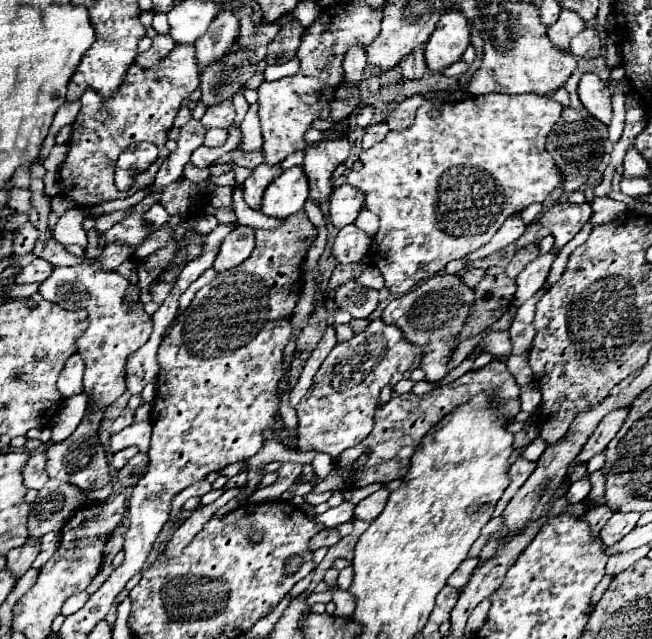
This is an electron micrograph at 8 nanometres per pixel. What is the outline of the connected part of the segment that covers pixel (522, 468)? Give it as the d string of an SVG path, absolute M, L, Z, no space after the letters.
M518 456L516 462L512 464L510 468L510 486L506 488L506 492L502 494L502 498L498 500L496 504L496 510L494 510L494 516L500 516L506 508L506 502L510 502L510 498L516 494L516 490L522 486L522 482L534 472L534 462L526 460L524 456Z

